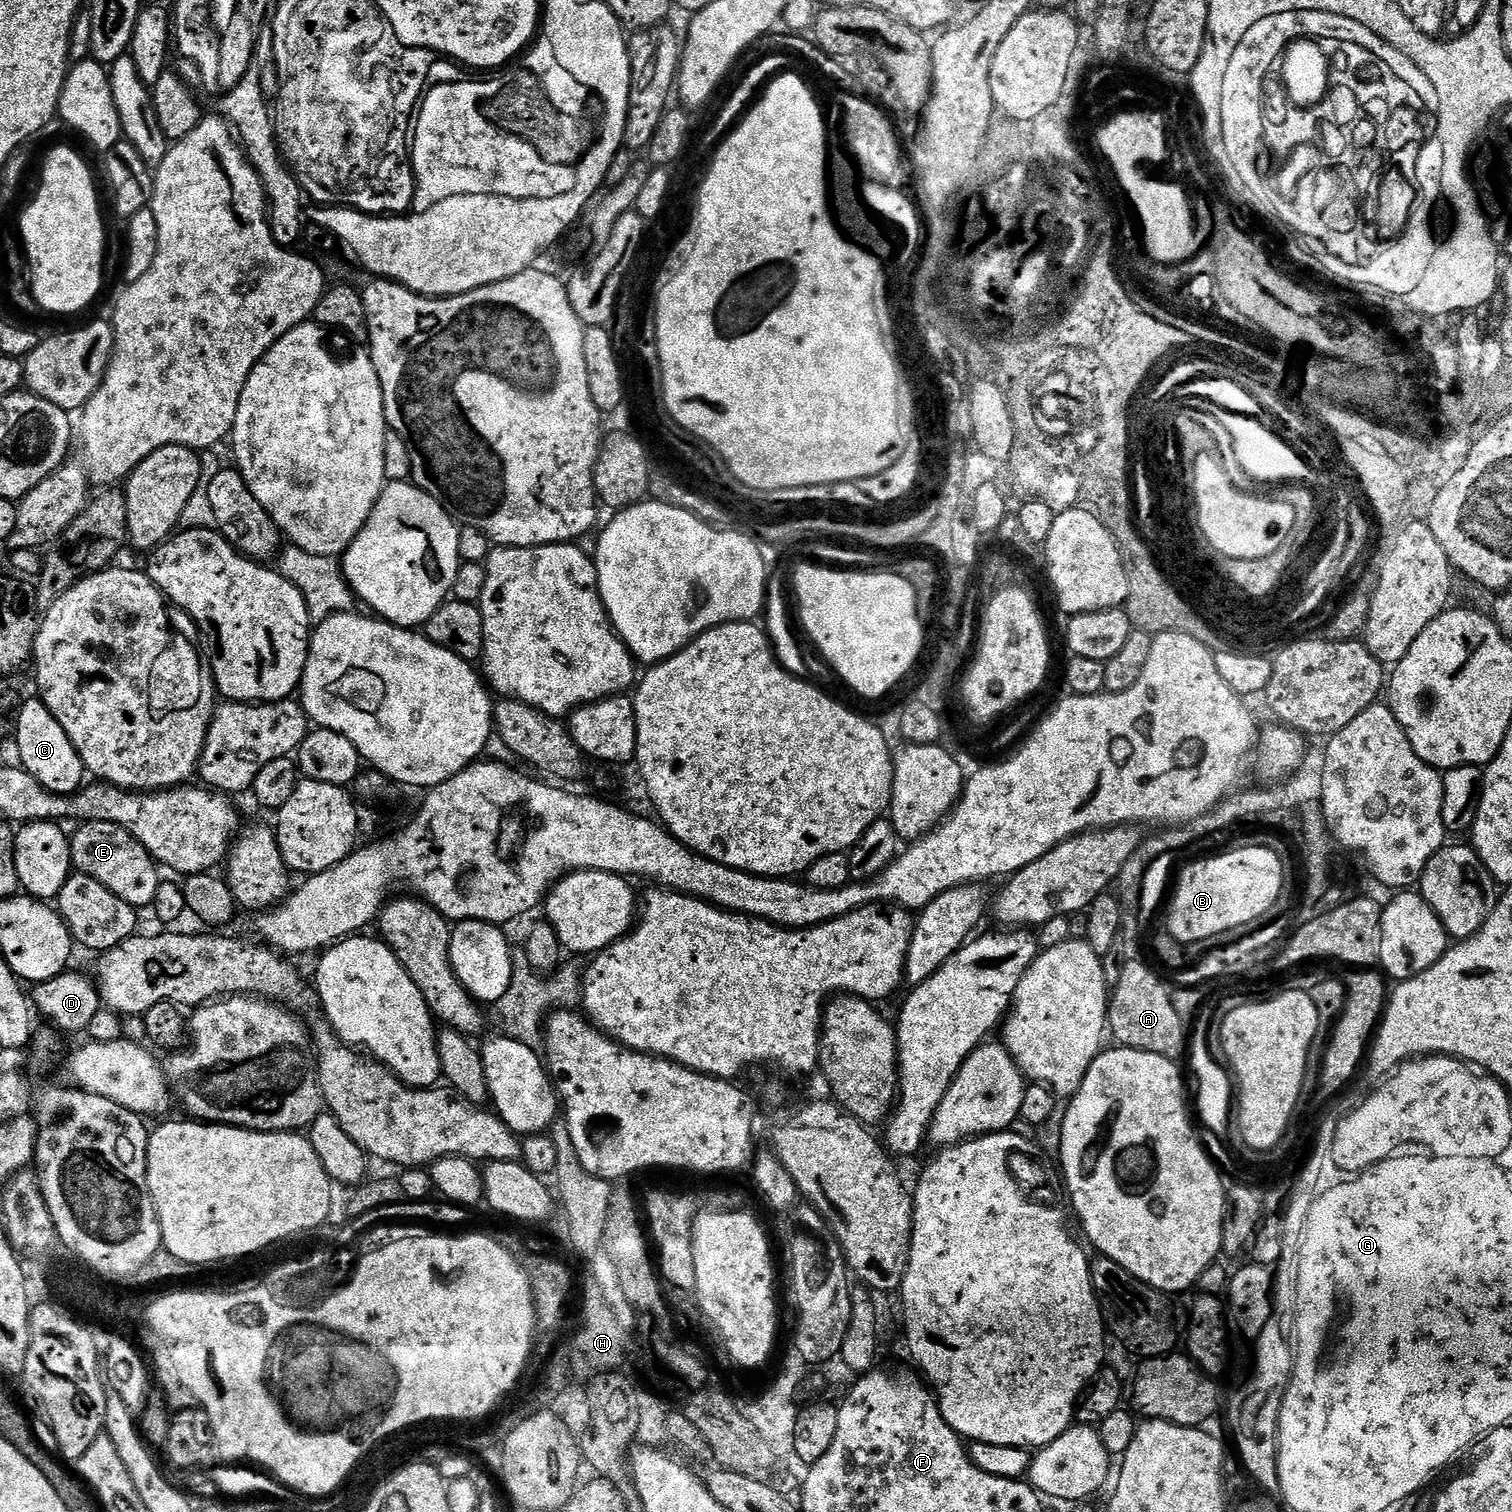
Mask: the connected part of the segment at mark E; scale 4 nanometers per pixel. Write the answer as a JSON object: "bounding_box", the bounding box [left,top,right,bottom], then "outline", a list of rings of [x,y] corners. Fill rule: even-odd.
{"bounding_box":[70,820,162,909],"outline":[[[89,820],[77,828],[80,829],[76,833],[73,831],[70,836],[73,869],[81,876],[102,882],[106,890],[118,894],[118,898],[132,908],[151,909],[156,903],[158,886],[162,883],[161,869],[152,855],[126,829],[114,822]]]}

